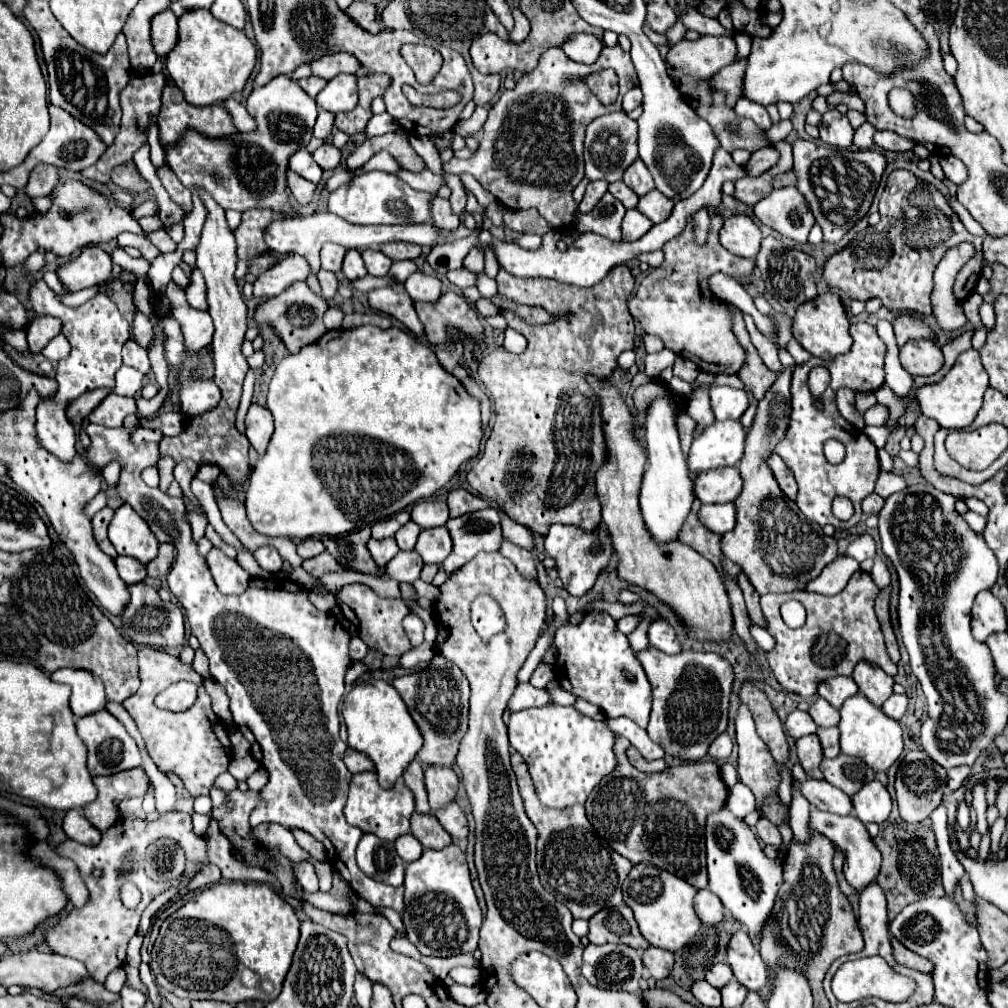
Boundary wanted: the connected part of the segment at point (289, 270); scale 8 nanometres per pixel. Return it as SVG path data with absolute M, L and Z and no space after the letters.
M289 255L285 261L277 263L275 267L267 269L257 277L253 283L253 295L255 297L273 297L281 293L285 287L297 281L305 281L311 275L311 267L303 257Z

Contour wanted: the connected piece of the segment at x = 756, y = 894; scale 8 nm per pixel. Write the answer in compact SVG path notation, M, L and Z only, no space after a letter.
M727 807L719 813L709 815L707 821L707 871L709 871L709 889L721 899L723 907L733 913L733 917L745 925L753 943L759 943L765 921L771 915L775 905L777 891L783 883L781 863L769 859L763 853L763 847L749 825L735 817Z

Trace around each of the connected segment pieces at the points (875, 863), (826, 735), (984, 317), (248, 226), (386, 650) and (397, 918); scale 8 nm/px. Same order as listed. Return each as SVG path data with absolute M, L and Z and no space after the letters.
M811 807L809 827L815 829L817 833L825 835L827 839L831 839L837 847L841 847L841 851L843 851L843 855L845 855L845 865L843 865L845 879L847 879L847 883L849 883L857 893L861 893L867 885L871 885L871 883L877 881L879 867L881 867L881 853L879 853L877 847L873 845L869 833L867 833L867 829L865 829L865 825L863 825L855 815L841 817L841 815L825 813L825 811L819 811L817 807Z
M837 727L817 729L817 735L819 735L819 739L821 739L825 757L833 759L833 757L837 757L837 755L841 753L841 747L839 747L839 729L837 729Z
M983 303L981 309L979 309L979 313L981 313L981 323L983 323L985 331L989 333L989 331L993 329L993 325L995 325L995 311L993 311L993 305Z
M251 209L243 213L241 225L235 229L235 239L237 239L237 281L241 281L249 273L249 265L253 259L257 259L261 253L269 251L263 239L263 231L269 227L269 223L283 219L283 213L277 213L273 209Z
M351 583L345 585L337 593L337 605L341 607L343 615L357 627L359 637L369 645L369 649L375 649L383 655L403 655L409 651L409 639L405 637L405 631L401 627L403 617L409 613L403 601L399 599L381 599L375 595L373 589L369 589L363 583Z
M375 907L375 911L381 911L381 913L383 913L383 915L389 919L389 923L391 923L393 927L397 927L401 935L405 935L405 927L403 927L403 921L401 921L401 915L399 915L395 909L383 909L383 907Z

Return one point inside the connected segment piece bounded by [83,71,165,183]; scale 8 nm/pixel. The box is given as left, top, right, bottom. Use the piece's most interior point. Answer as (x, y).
(142, 96)

